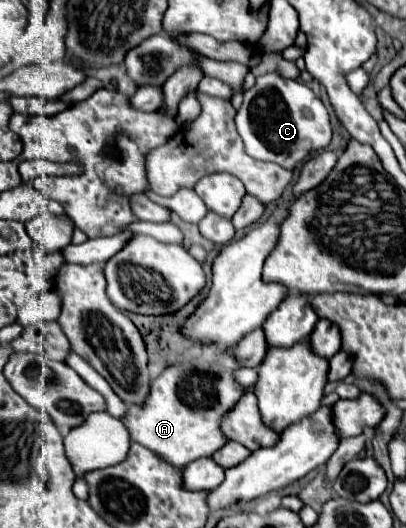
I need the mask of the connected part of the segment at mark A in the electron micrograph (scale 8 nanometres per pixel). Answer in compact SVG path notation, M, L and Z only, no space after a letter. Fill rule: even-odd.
M217 345L205 347L201 357L169 365L157 379L151 381L151 389L143 405L127 405L127 413L121 417L121 423L131 433L131 441L145 445L177 469L183 469L199 457L213 455L227 441L219 431L219 421L243 395L241 385L231 377L231 371L237 367L239 365L233 361L231 351L225 347L219 349ZM187 385L201 385L201 399L193 397L193 387ZM185 395L191 395L189 399L193 405L187 403Z

